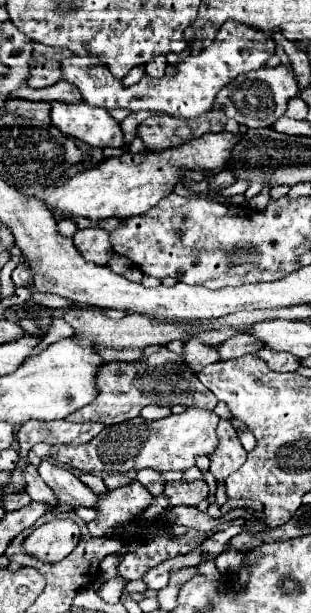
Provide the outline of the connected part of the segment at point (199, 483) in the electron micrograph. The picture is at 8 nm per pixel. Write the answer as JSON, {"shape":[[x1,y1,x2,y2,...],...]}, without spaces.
{"shape":[[204,480,168,482,164,494,170,498,172,506,176,506,176,504,196,506,200,500,204,500,208,496,208,484]]}

